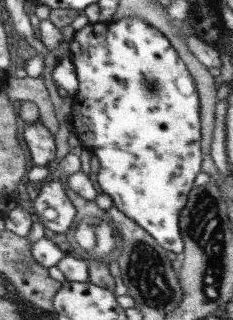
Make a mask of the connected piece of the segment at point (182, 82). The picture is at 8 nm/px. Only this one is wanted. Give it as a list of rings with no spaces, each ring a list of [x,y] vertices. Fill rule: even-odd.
[[[123,17],[119,20],[108,22],[96,22],[88,24],[80,31],[76,31],[69,42],[69,59],[75,67],[77,74],[78,91],[74,94],[74,102],[71,110],[72,131],[82,145],[91,155],[95,155],[101,162],[99,173],[94,176],[95,183],[101,188],[102,193],[111,196],[113,205],[122,211],[127,217],[135,220],[139,226],[147,230],[153,239],[168,252],[183,253],[184,243],[181,237],[179,218],[182,209],[187,203],[189,192],[195,183],[195,177],[201,170],[201,162],[205,156],[202,153],[200,141],[200,98],[195,81],[187,70],[186,64],[179,58],[177,51],[170,45],[167,37],[157,28],[152,27],[139,17]]]

